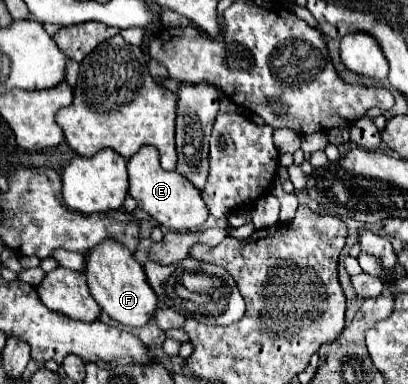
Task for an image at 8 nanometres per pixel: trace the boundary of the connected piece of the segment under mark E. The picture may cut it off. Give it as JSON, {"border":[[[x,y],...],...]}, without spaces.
{"border":[[[150,145],[140,147],[140,151],[128,159],[128,183],[128,195],[160,225],[176,231],[188,231],[200,227],[208,217],[208,209],[200,197],[200,191],[188,179],[180,177],[180,173],[162,169],[156,149]]]}

